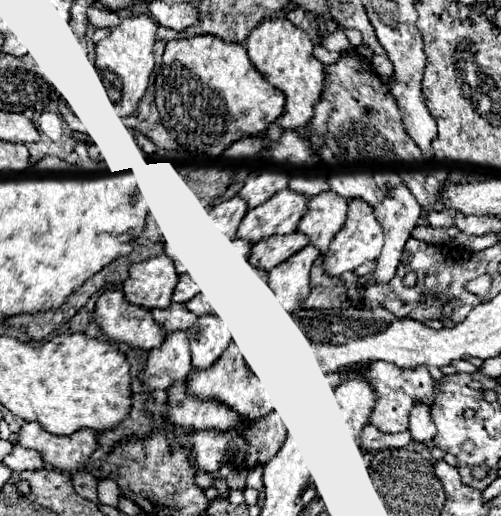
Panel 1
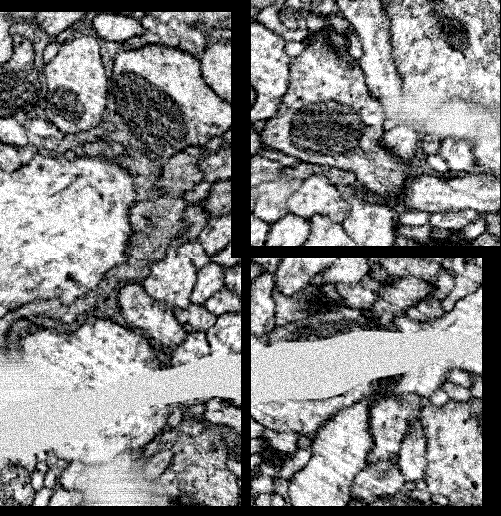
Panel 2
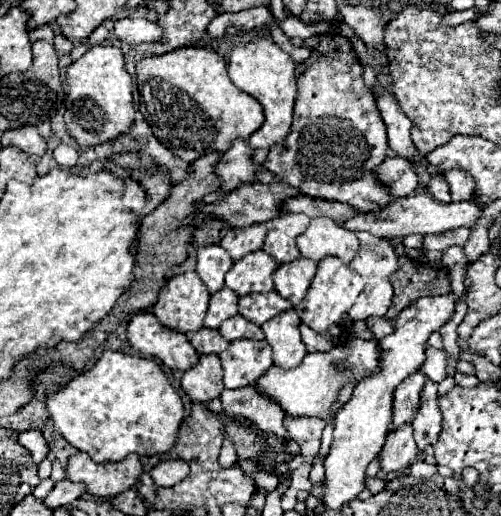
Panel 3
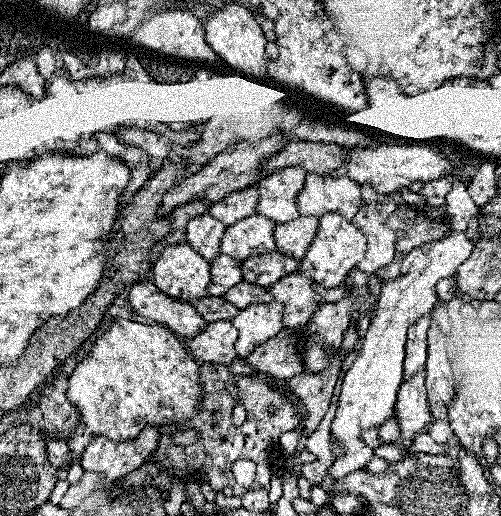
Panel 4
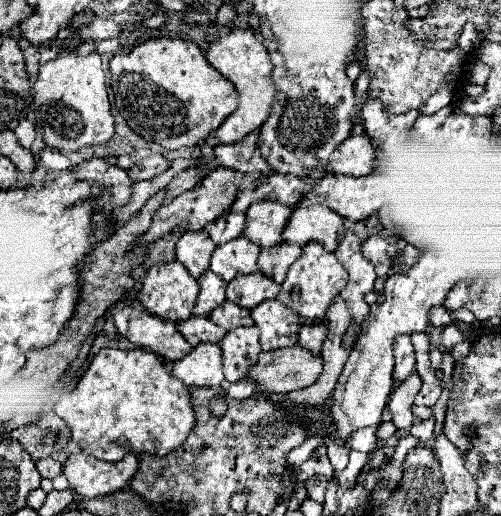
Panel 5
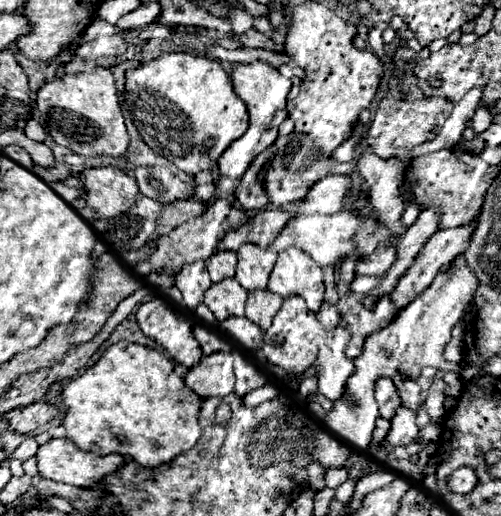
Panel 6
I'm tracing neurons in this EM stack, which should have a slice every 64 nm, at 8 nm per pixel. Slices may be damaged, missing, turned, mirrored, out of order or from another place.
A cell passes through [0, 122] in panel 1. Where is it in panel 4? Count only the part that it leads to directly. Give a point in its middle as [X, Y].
[24, 72]

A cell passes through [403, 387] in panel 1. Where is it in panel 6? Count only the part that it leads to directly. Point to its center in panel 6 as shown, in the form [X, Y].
[389, 401]

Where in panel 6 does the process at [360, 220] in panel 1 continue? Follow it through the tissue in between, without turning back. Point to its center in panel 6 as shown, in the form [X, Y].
[295, 336]

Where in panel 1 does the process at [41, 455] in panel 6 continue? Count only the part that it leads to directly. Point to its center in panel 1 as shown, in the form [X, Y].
[64, 453]

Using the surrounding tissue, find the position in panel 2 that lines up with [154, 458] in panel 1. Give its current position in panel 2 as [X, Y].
[185, 449]

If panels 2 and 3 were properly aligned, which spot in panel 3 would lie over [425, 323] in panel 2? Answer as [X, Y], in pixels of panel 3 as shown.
[444, 345]

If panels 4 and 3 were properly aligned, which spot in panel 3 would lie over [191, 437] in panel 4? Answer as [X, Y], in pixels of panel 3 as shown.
[174, 477]

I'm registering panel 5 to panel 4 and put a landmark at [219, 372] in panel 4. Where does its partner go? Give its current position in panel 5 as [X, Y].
[204, 395]

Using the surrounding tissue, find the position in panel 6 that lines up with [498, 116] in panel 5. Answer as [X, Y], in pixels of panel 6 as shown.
[500, 159]

